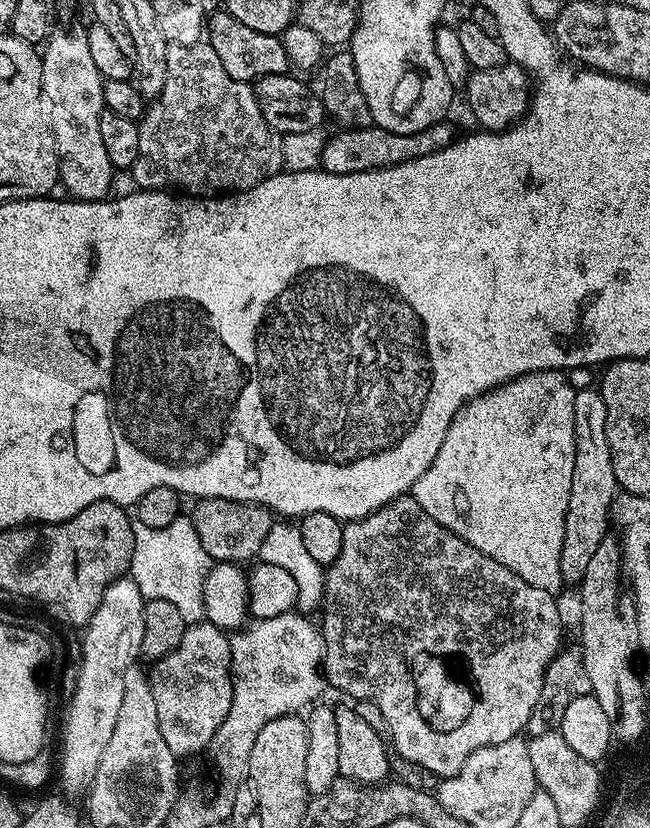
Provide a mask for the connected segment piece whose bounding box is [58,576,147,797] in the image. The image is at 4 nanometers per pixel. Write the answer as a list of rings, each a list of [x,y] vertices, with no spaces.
[[[130,576],[120,577],[107,588],[98,610],[85,627],[82,664],[64,724],[62,758],[58,760],[58,778],[60,774],[64,794],[69,797],[85,795],[91,789],[106,746],[113,737],[125,694],[126,672],[141,657],[146,604],[138,584]]]

